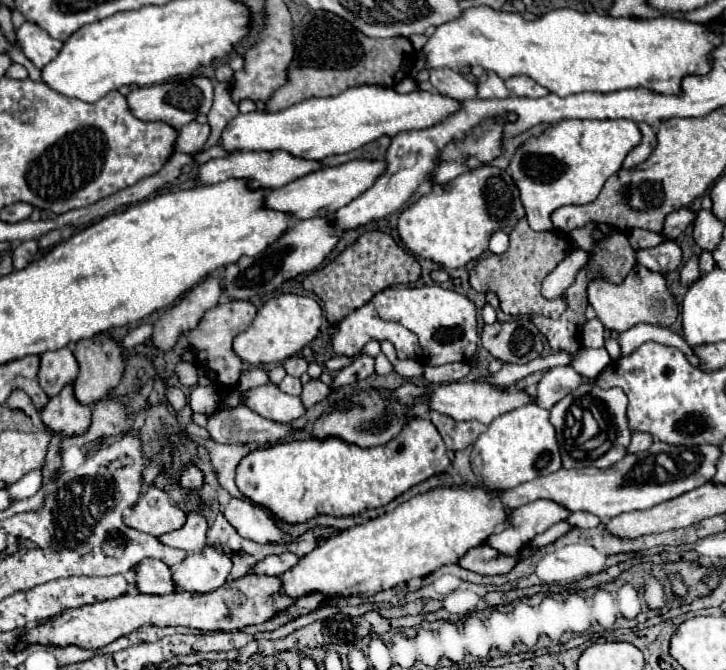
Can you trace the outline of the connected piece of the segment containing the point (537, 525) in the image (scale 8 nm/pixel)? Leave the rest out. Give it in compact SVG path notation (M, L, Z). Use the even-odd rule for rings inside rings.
M535 500L521 508L507 512L507 528L503 532L491 534L487 546L503 552L503 556L515 556L519 550L531 542L537 534L545 532L549 526L565 520L571 512L551 500Z

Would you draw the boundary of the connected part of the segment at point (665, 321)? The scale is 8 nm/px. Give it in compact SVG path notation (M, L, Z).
M637 264L629 272L629 278L625 278L625 282L619 286L609 284L603 278L591 280L587 298L589 298L589 304L593 306L593 310L597 312L597 318L601 320L601 324L607 330L615 330L619 334L641 322L655 324L655 326L671 326L679 316L677 302L667 286L665 276L659 272L651 272L649 268L645 268L641 264Z

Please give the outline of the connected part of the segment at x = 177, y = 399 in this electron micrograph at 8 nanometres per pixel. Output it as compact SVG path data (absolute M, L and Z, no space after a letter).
M167 388L165 396L167 396L167 402L169 402L177 412L187 404L187 398L185 398L185 394L183 394L181 388Z

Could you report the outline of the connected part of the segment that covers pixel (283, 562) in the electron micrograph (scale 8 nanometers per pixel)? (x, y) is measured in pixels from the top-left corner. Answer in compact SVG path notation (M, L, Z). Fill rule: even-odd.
M283 552L283 554L275 554L275 556L267 556L263 560L259 560L251 572L253 574L263 574L263 576L279 576L283 574L287 568L295 566L299 560L297 554L291 554L291 552Z

